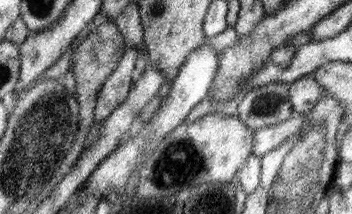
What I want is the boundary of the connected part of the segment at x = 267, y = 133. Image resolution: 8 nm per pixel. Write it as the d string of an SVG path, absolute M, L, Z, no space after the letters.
M294 113L289 120L282 121L281 124L254 129L255 155L262 157L272 152L273 149L289 139L289 136L293 136L297 130L301 130L305 126L303 122L305 122L305 117L302 117L302 114Z

